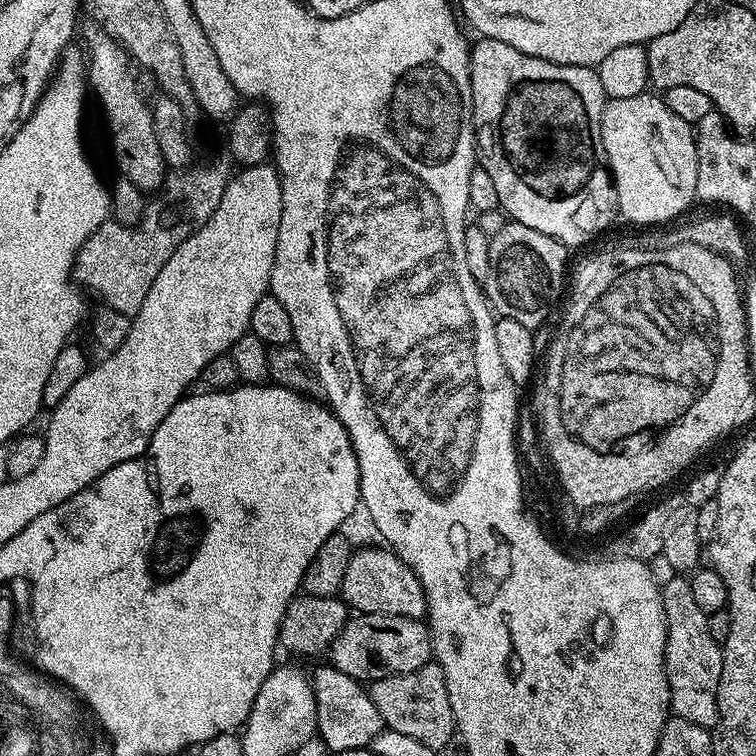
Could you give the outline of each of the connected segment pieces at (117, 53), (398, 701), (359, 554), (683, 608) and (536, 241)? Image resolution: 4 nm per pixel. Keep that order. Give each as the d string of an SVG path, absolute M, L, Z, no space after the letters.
M95 27L84 32L84 40L89 48L89 52L86 52L86 84L91 95L92 92L96 95L96 100L104 111L116 168L120 171L119 175L134 182L140 192L155 194L164 187L166 165L162 150L158 150L158 138L154 138L152 109L149 101L144 101L144 96L136 85L136 76L132 73L134 64L128 51L120 47L120 41L114 36L109 36L103 27Z
M430 662L426 666L418 666L418 670L410 674L394 674L373 680L368 693L382 714L385 728L398 730L398 734L410 734L410 738L437 750L443 750L454 740L448 683L439 664Z
M387 547L360 548L353 551L350 566L346 566L346 578L342 578L339 595L349 609L363 614L390 614L391 616L405 616L411 620L424 620L428 603L426 594L422 590L422 582L396 557L395 552Z
M676 574L672 580L663 581L660 589L662 606L666 614L666 654L664 655L664 669L670 686L672 716L686 718L686 722L694 722L694 726L702 726L709 730L715 729L718 718L718 682L722 678L722 658L724 650L720 643L710 634L708 613L699 608L694 593L690 591L690 579Z
M505 222L502 230L490 238L490 274L482 282L484 295L500 316L514 318L522 326L533 330L548 316L552 303L561 299L566 288L566 272L569 249L559 240L542 234L530 226Z

